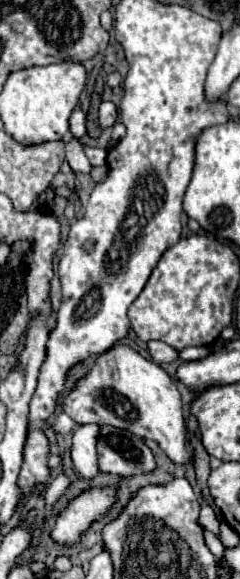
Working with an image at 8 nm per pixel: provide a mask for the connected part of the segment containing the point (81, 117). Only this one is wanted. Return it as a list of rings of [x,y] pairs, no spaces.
[[[76,109],[76,111],[70,115],[68,123],[70,123],[70,133],[72,133],[74,137],[84,137],[84,135],[86,135],[86,115],[84,115],[84,111]]]

